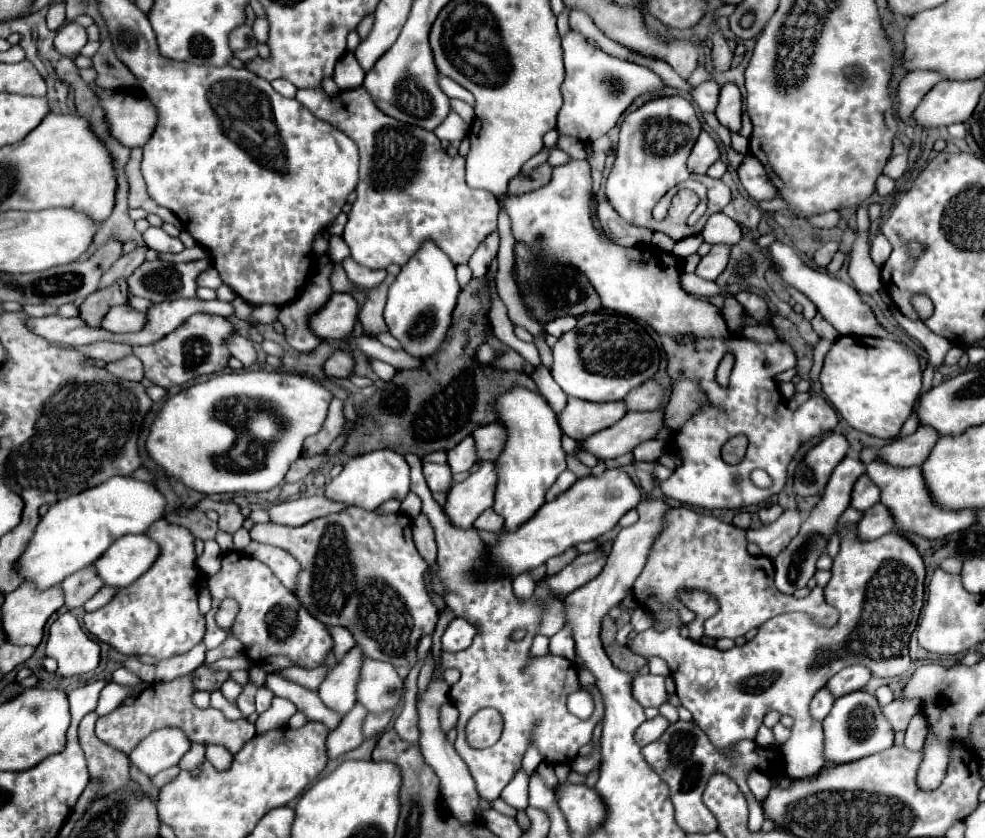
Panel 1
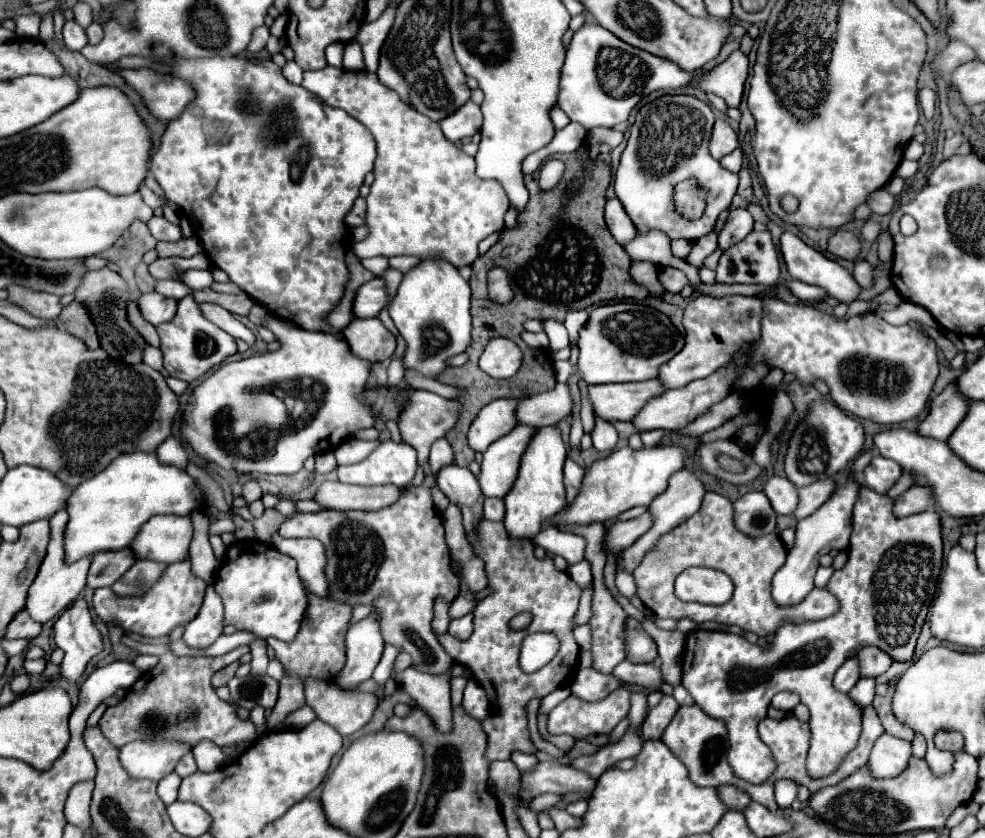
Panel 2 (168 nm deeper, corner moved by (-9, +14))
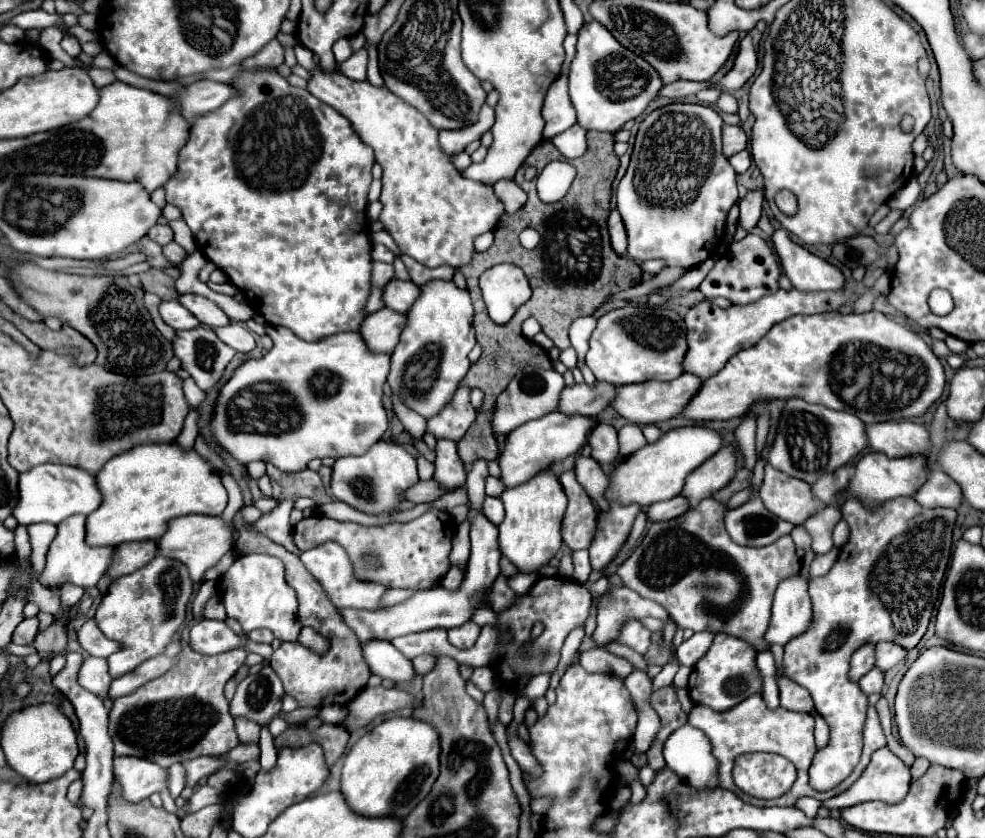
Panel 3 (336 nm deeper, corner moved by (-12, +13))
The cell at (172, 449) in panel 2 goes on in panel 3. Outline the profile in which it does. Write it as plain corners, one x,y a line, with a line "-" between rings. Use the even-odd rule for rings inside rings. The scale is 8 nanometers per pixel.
191,407
191,411
189,411
189,415
185,419
185,427
183,427
181,435
177,437
177,443
181,447
185,447
185,449
191,449
193,447
193,441
197,437
197,421
199,421
199,413
197,413
197,409

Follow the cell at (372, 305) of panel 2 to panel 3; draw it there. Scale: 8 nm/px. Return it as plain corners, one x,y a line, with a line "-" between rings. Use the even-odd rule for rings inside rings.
393,279
385,287
385,305
399,313
407,313
407,309
413,305
417,297
419,297
419,287
413,281

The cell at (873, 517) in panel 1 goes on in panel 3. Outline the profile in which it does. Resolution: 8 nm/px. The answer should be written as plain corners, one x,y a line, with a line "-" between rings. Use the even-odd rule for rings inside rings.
933,469
927,483
915,493
915,501
927,509
933,507
959,507
963,497
961,497
961,487
949,479
941,469

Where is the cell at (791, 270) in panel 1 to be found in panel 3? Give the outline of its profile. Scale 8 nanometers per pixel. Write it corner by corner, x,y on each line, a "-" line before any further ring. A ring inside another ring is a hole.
785,229
775,231
771,241
783,273
787,273
797,291
837,291
845,285
837,267
793,243

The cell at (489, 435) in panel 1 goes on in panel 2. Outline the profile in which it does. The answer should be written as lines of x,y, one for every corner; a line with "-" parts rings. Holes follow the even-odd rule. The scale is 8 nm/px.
556,384
554,390
542,392
538,396
520,400
516,408
518,424
526,424
532,428
558,424
566,416
570,416
572,398
566,384

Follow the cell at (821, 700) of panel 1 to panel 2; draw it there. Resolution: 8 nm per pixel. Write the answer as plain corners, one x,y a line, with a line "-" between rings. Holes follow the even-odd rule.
848,658
840,668
838,668
838,672
836,672
836,676
834,676
834,688
838,690
838,692
850,692
850,688
858,682
858,678
860,678
860,674
858,674
858,660
854,660
854,658

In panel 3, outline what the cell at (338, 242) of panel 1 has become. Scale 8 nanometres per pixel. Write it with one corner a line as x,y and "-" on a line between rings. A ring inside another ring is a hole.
379,231
379,233
373,233
371,235
371,239
373,239
373,243
383,243
393,255
395,253
401,253
399,249
397,249
397,245
395,245
395,241
393,241
393,237
387,233
387,231

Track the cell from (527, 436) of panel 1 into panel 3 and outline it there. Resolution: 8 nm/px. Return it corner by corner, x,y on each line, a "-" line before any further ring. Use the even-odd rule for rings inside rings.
549,471
537,473
523,485
503,491
501,501
505,505
505,519
499,525
499,549
519,573
535,573
549,563
559,551
561,539
561,519
567,509
567,497
559,485
559,479

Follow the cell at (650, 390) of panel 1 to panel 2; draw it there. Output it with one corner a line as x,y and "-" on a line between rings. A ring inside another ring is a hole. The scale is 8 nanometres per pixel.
708,294
692,300
684,310
686,346
666,364
660,366
658,380
666,390
676,390
692,380
706,378
718,368
722,368
728,358
746,342
754,342
760,336
762,302
752,296
722,296
714,298

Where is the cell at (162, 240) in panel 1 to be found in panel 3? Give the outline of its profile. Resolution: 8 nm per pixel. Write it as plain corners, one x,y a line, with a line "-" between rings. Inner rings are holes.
155,225
155,227
149,229
147,235
159,245
167,245
167,243
173,241
173,231
171,231
169,225

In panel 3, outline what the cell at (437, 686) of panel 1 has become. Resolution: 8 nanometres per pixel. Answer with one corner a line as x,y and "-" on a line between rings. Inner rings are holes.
365,641
365,645
361,645
363,649
363,659
369,665
371,673
383,677
383,679
391,679
397,685
403,685
407,681
411,681
413,673
413,665
409,659
405,659
405,655
401,655
397,649
393,649
393,645
389,641

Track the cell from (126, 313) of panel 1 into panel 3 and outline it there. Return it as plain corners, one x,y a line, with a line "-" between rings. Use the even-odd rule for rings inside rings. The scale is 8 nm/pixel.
163,301
161,307
159,307
159,311
161,311
163,321
167,325
171,325
173,329
177,329
177,331
181,331
181,329
193,329
193,327
201,325
197,321
197,317
193,313
189,313
179,301

